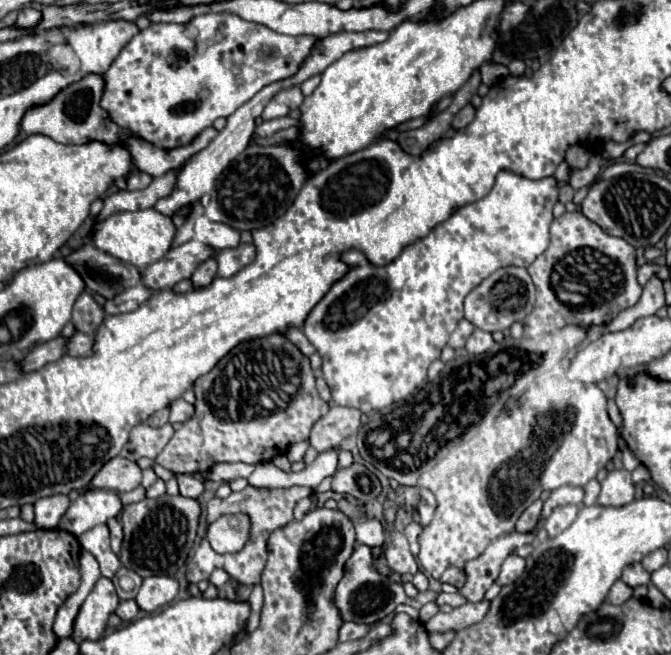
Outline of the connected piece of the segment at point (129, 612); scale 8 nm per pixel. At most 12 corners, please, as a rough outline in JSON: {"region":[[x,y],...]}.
{"region":[[134,600],[118,604],[116,614],[124,622],[134,620],[140,608]]}

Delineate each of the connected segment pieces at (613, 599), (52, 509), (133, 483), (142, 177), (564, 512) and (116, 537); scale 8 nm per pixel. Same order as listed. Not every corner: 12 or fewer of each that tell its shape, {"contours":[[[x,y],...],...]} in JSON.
{"contours":[[[622,580],[610,588],[606,600],[610,604],[624,604],[634,588]],[[66,494],[40,498],[34,524],[56,528],[70,506]],[[108,460],[92,478],[94,488],[130,492],[142,482],[136,462]],[[146,172],[126,174],[128,190],[142,190],[152,182]],[[580,506],[554,508],[546,520],[548,536],[556,536],[576,520]],[[116,518],[108,520],[112,552],[120,552],[122,524]]]}

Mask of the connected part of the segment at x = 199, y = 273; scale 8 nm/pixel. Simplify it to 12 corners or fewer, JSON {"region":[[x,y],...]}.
{"region":[[206,260],[192,274],[192,286],[204,288],[216,278],[216,260]]}

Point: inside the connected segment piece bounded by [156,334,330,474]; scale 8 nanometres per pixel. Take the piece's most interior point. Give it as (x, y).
(274, 402)

